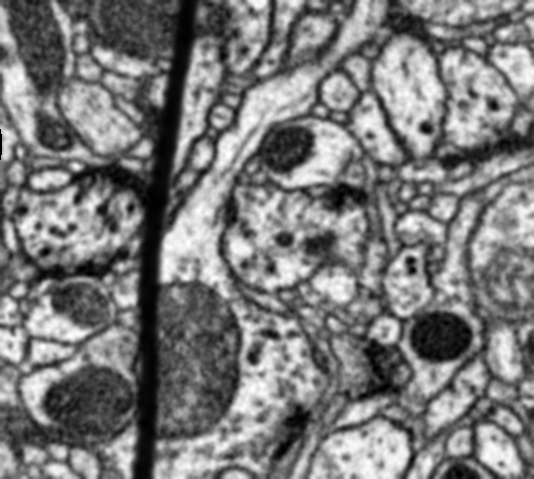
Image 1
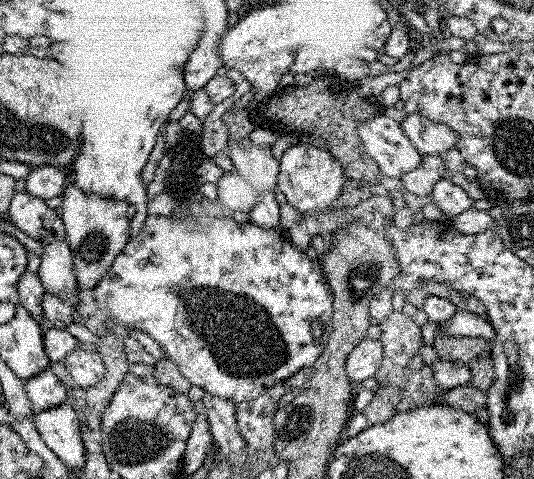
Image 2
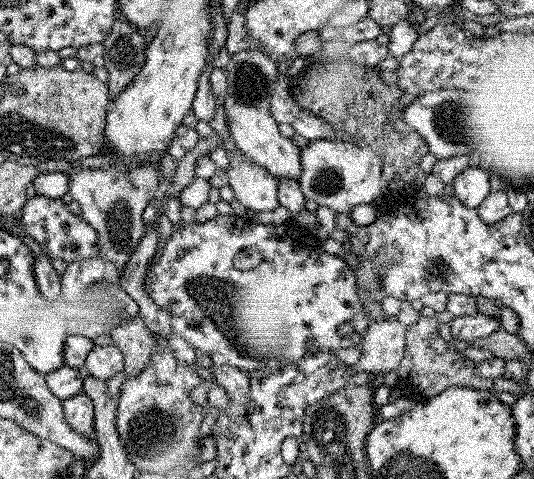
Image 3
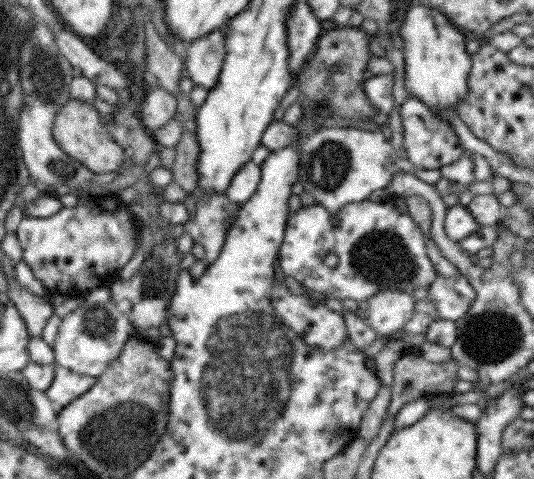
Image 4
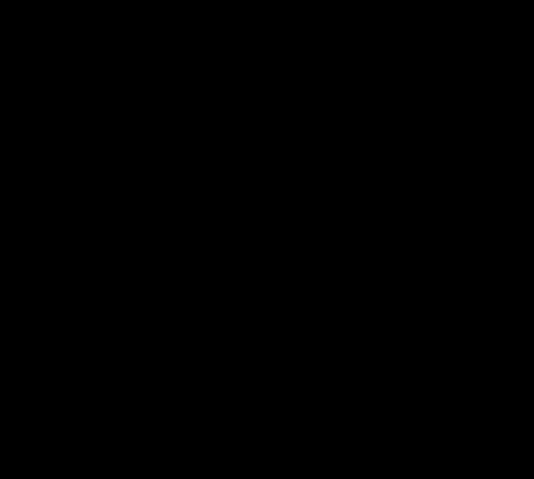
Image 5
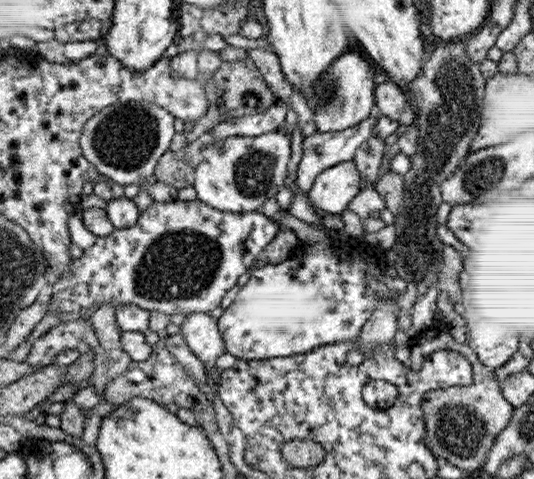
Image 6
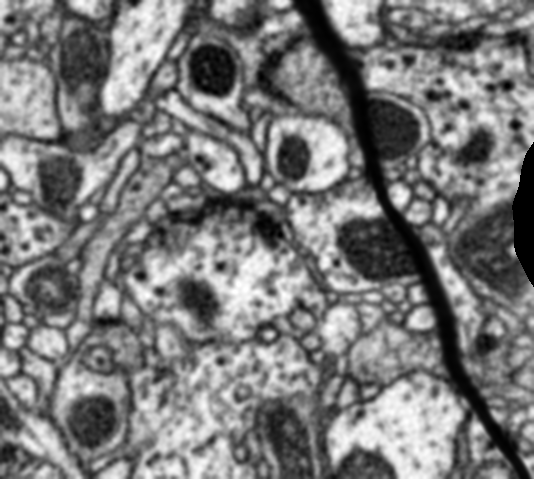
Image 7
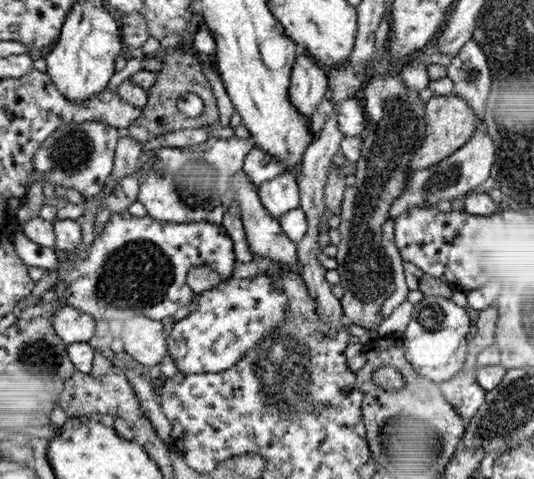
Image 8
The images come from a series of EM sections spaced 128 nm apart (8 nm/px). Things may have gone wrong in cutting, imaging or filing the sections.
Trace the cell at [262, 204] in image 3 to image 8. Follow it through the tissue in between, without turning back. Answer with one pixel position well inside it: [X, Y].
[281, 195]

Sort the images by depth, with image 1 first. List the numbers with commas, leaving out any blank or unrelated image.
1, 4, 8, 6, 7, 3, 2

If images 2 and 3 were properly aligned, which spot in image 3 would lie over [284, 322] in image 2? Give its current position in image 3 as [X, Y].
[302, 307]

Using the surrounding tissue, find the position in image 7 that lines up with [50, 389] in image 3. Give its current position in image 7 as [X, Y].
[1, 377]

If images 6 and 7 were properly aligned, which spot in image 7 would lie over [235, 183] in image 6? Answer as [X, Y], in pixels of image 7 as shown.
[309, 159]

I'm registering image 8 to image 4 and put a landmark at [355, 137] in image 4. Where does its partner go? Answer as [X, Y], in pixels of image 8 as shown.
[167, 152]

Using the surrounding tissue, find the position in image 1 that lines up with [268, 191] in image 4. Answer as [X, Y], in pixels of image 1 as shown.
[224, 173]

